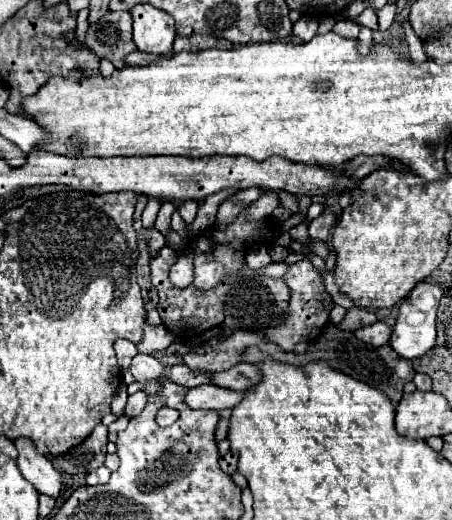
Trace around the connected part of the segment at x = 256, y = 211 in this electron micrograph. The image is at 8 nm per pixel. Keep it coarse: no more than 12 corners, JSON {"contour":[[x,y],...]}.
{"contour":[[268,191],[248,207],[252,219],[270,217],[280,205],[278,193]]}

